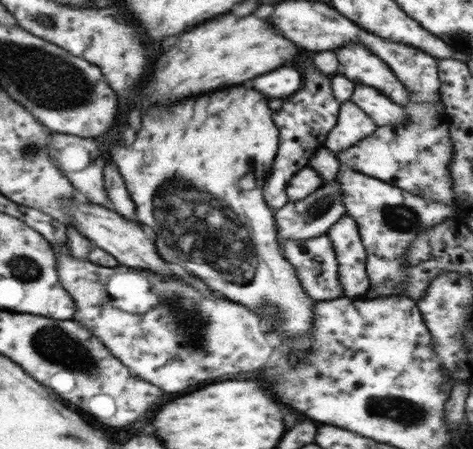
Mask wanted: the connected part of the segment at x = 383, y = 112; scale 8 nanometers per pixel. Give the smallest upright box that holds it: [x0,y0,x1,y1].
[351,85,408,127]

